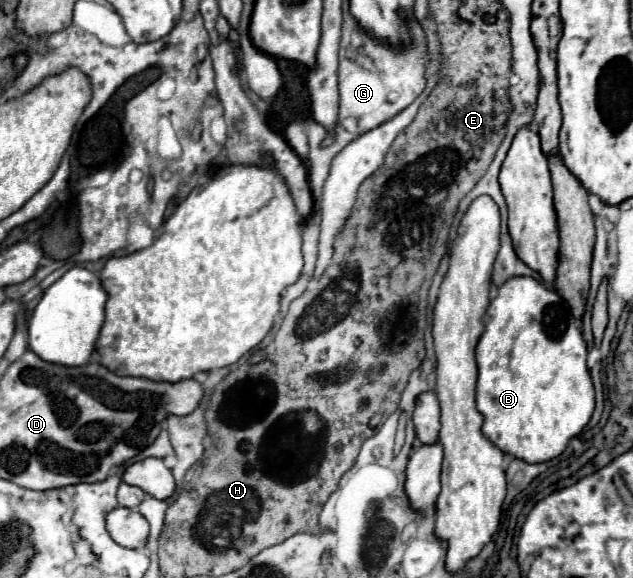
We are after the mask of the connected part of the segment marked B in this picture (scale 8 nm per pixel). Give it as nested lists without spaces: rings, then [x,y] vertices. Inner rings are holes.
[[[517,276],[507,280],[503,286],[499,286],[497,290],[497,298],[491,300],[487,314],[485,314],[485,332],[477,344],[477,366],[479,366],[479,380],[477,380],[477,410],[483,414],[483,434],[501,450],[507,452],[527,464],[539,464],[539,462],[547,462],[551,458],[557,458],[559,454],[565,452],[567,444],[571,438],[575,438],[577,434],[581,434],[581,430],[587,426],[587,422],[591,420],[591,414],[595,410],[595,390],[593,390],[593,382],[585,364],[587,358],[587,348],[585,348],[585,340],[581,336],[579,330],[579,322],[573,318],[567,302],[563,302],[563,298],[559,298],[559,294],[555,290],[549,290],[545,284],[537,282],[535,278],[527,278],[527,276]]]

